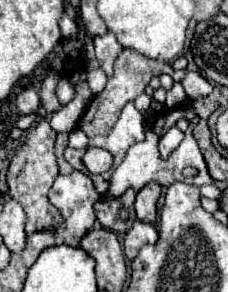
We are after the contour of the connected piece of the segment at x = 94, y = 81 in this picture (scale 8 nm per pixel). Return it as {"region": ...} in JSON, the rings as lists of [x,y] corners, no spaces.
{"region":[[[98,68],[98,70],[90,70],[90,72],[88,72],[88,78],[86,78],[86,82],[88,82],[88,86],[90,86],[90,90],[92,90],[94,96],[100,94],[100,92],[104,90],[106,80],[108,80],[108,76],[104,74],[102,68]]]}

